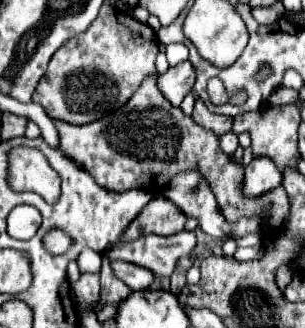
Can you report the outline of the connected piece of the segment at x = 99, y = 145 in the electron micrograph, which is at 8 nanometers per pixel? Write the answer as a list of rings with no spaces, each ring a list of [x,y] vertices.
[[[157,74],[145,78],[145,82],[123,108],[97,122],[75,126],[55,120],[63,152],[73,162],[77,162],[77,166],[87,170],[99,182],[99,186],[113,192],[125,192],[135,186],[145,186],[147,190],[161,190],[165,188],[165,182],[173,178],[173,174],[199,168],[201,172],[205,172],[205,178],[209,178],[209,184],[217,194],[217,202],[221,202],[221,208],[231,220],[237,220],[241,214],[261,214],[261,210],[273,206],[273,222],[277,222],[277,226],[287,226],[289,200],[285,188],[277,186],[269,194],[265,192],[255,198],[245,196],[245,168],[241,164],[243,148],[239,146],[233,154],[225,154],[219,146],[217,134],[195,124],[193,118],[185,116],[181,108],[173,108],[159,90],[157,80]]]

